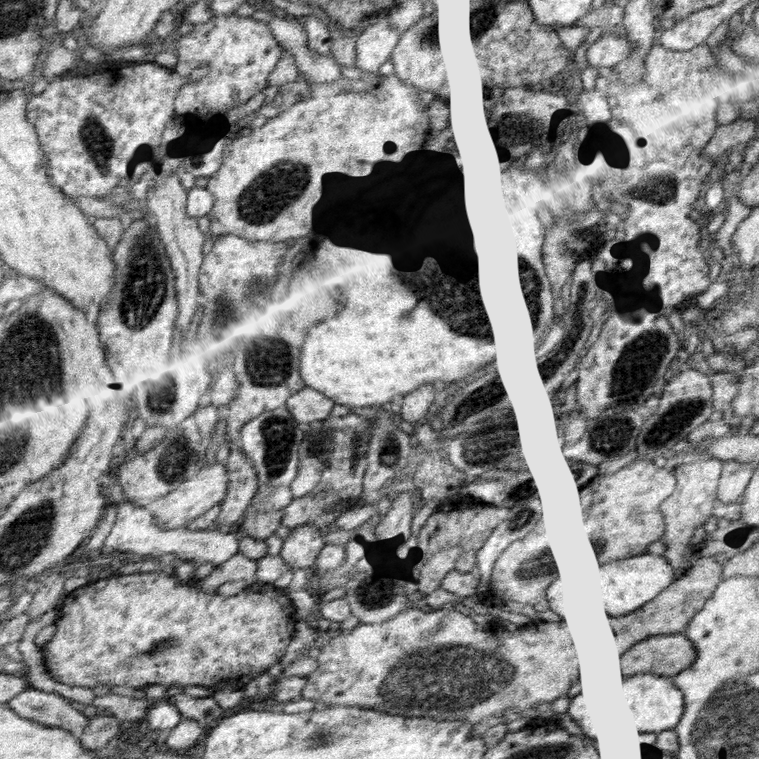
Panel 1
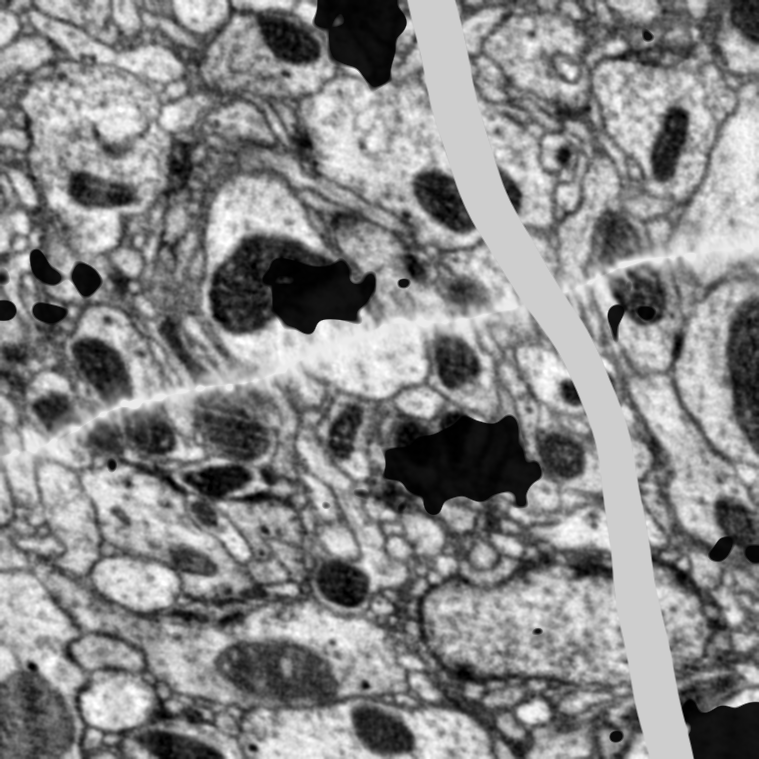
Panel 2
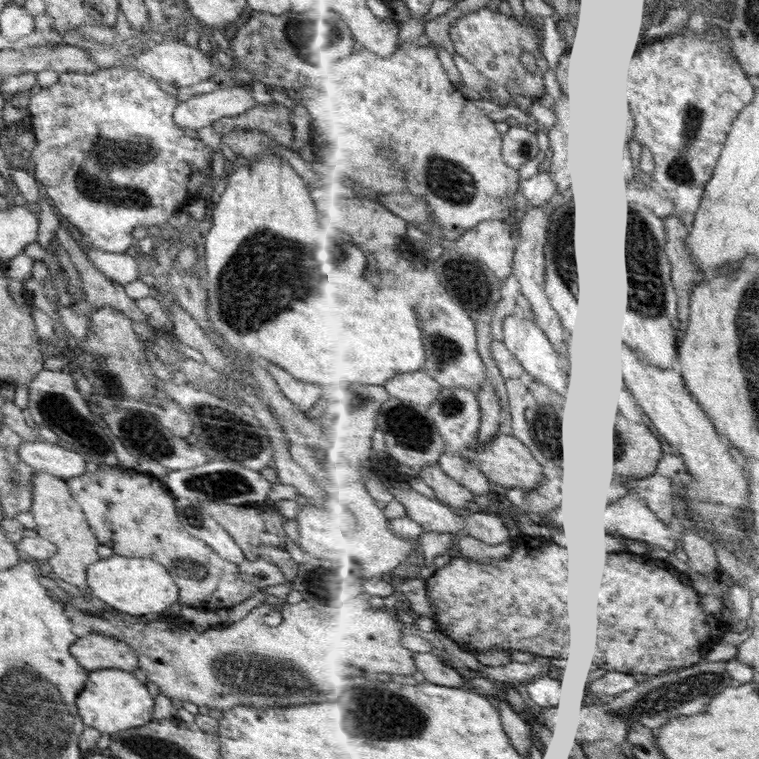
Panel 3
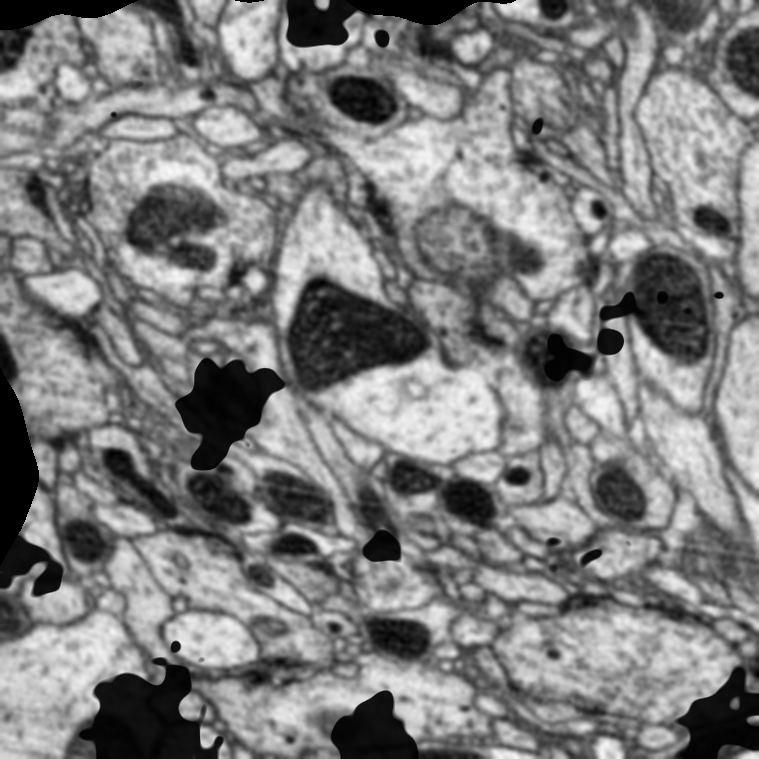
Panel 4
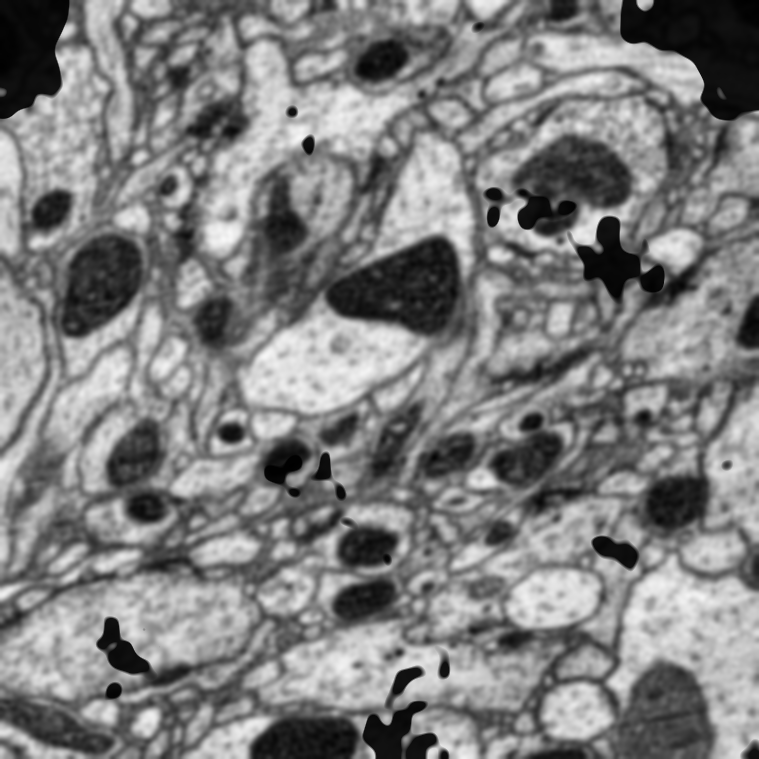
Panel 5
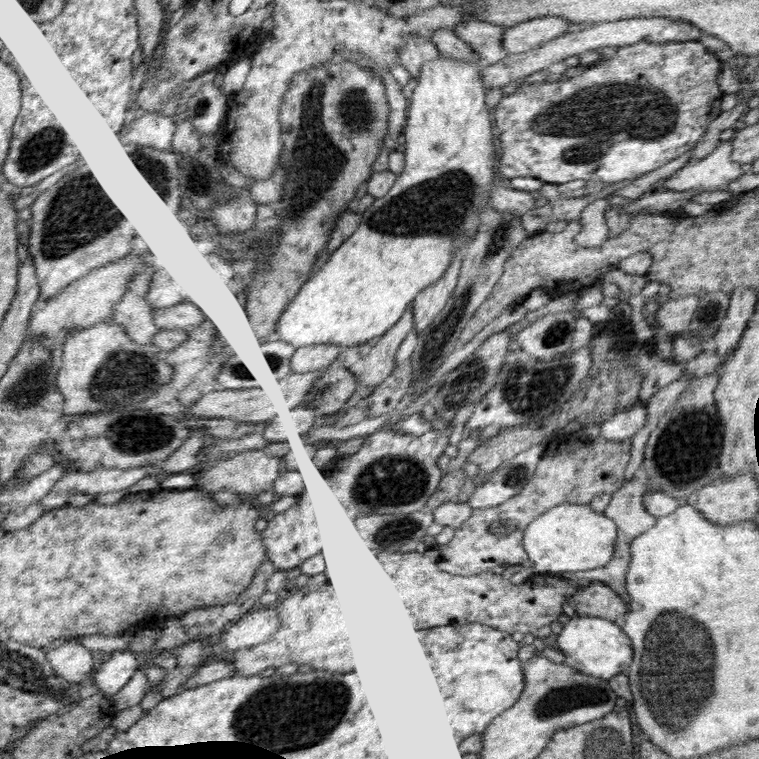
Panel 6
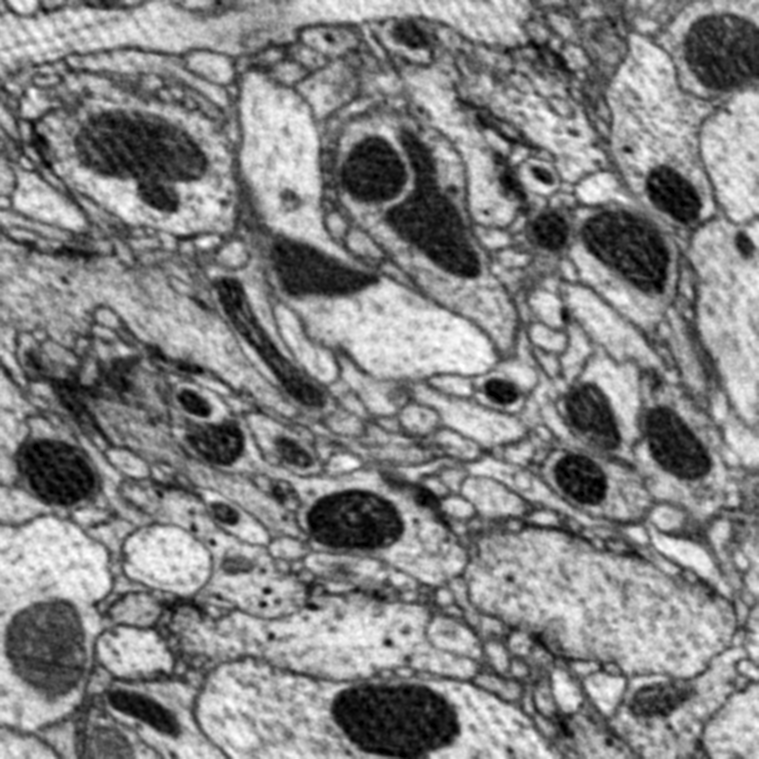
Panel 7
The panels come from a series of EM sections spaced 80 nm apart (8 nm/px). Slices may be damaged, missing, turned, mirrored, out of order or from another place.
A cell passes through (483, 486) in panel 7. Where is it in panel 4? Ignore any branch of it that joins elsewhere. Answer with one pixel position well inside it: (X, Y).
(509, 586)

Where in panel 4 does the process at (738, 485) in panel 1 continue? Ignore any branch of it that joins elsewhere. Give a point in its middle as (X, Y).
(88, 542)

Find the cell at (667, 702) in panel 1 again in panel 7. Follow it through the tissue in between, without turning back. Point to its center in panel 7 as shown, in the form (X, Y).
(131, 653)

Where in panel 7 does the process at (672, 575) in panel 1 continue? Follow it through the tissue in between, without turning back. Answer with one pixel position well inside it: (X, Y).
(167, 558)

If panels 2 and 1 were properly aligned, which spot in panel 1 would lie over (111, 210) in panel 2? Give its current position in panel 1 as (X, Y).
(632, 205)

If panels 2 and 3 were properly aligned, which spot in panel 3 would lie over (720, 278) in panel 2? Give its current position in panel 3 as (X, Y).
(719, 278)

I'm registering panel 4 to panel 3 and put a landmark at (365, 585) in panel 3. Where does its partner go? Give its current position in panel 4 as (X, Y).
(433, 653)

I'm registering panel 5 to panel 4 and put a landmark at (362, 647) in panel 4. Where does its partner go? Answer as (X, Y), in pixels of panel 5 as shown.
(398, 612)

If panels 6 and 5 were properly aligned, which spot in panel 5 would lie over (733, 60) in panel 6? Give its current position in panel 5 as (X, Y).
(673, 111)

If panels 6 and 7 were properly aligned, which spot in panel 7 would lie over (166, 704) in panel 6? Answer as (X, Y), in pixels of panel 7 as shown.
(516, 716)

